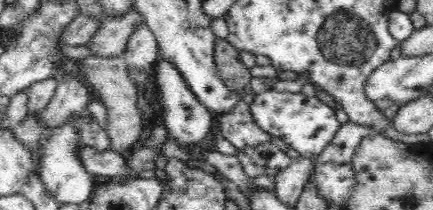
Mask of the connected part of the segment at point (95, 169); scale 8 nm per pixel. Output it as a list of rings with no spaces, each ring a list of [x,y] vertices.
[[[78,145],[78,156],[82,160],[82,166],[86,166],[86,170],[90,174],[104,175],[106,177],[125,177],[129,179],[132,175],[132,168],[128,166],[127,160],[121,154],[112,150],[96,151],[93,147]]]

